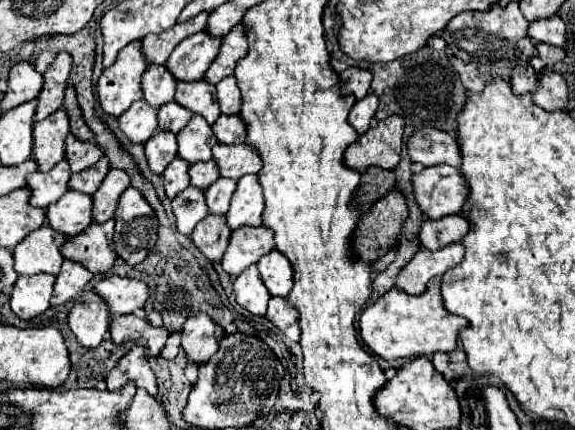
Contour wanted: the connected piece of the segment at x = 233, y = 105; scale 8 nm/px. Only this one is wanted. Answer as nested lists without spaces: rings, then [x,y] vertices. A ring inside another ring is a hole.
[[[227,77],[223,81],[219,81],[219,85],[215,85],[217,89],[217,101],[221,107],[223,115],[239,115],[241,111],[241,91],[237,87],[235,77]]]

